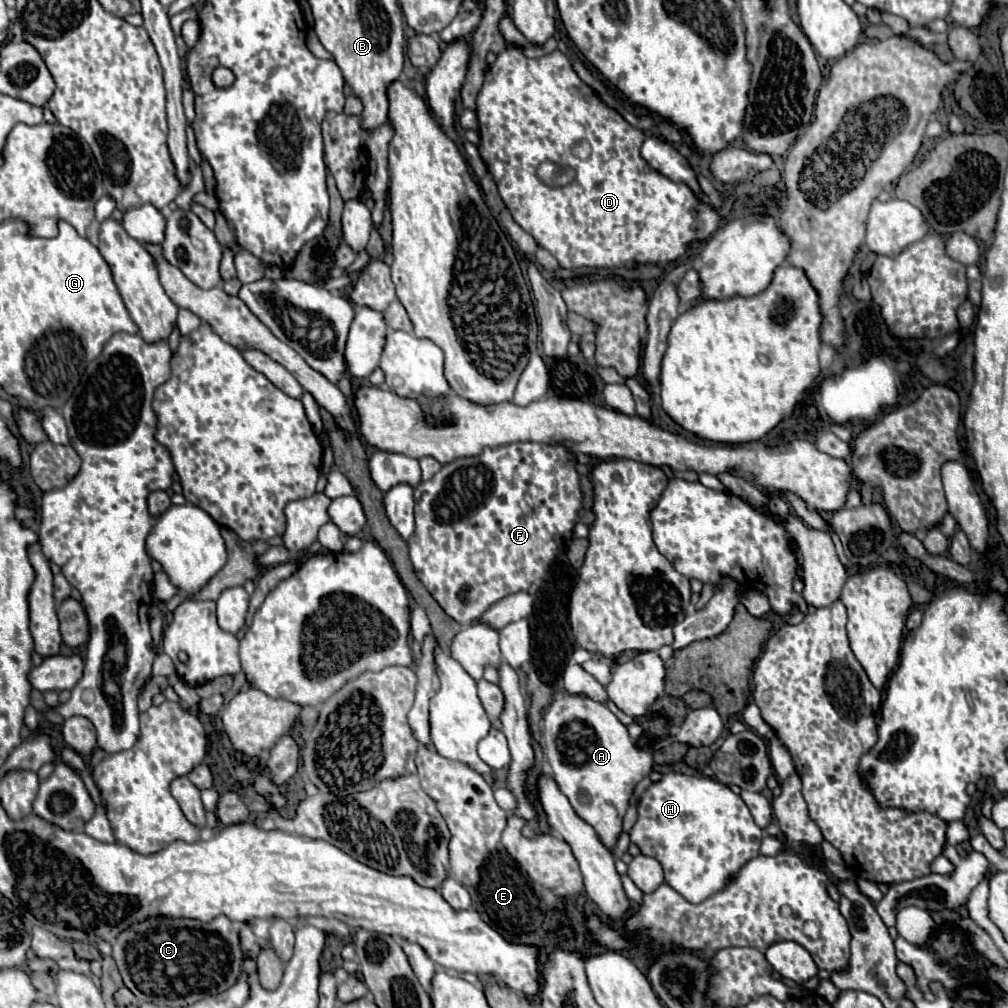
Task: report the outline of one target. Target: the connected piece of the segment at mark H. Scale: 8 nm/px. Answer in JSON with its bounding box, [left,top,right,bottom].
[630,772,762,904]

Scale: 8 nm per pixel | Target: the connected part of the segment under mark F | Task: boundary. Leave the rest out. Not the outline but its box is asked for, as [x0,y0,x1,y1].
[408,442,582,626]

